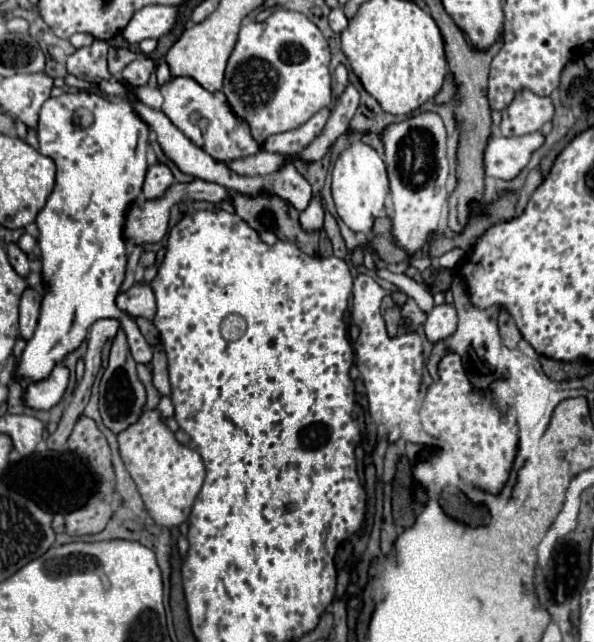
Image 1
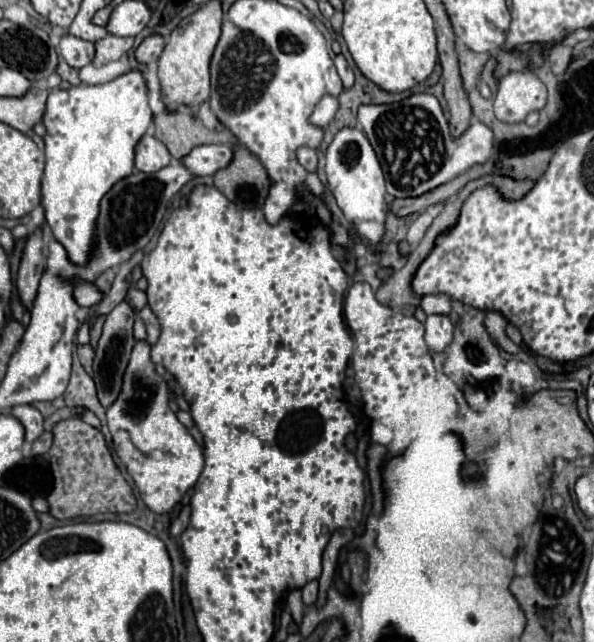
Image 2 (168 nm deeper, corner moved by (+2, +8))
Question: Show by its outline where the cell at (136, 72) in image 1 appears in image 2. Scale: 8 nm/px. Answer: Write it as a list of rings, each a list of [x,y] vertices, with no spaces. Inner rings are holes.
[[[148,36],[142,40],[142,44],[136,48],[136,60],[146,64],[146,62],[156,62],[160,52],[164,48],[162,36]]]

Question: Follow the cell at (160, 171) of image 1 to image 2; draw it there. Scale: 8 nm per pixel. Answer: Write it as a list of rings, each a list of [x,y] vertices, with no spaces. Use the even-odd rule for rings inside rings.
[[[144,136],[136,146],[136,170],[144,174],[154,174],[170,164],[168,148],[154,136]]]

